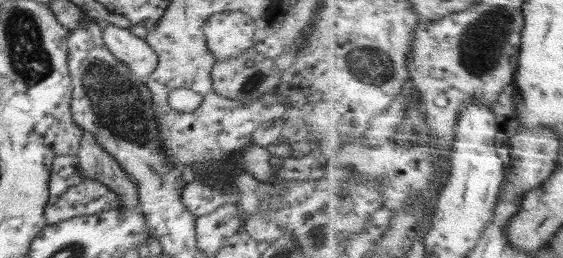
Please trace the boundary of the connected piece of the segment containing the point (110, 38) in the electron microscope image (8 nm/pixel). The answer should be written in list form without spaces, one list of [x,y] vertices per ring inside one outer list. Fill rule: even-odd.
[[[108,24],[103,28],[103,41],[106,48],[118,59],[128,66],[129,71],[142,79],[152,74],[157,67],[157,54],[149,44],[144,42],[143,37],[136,36],[129,28],[120,28]]]

